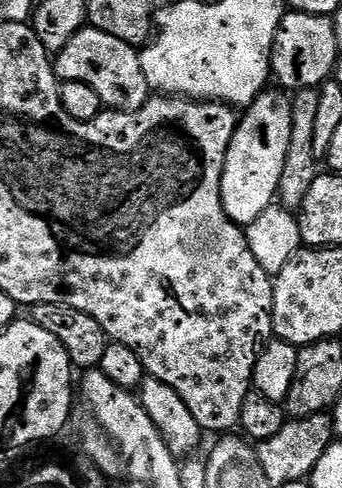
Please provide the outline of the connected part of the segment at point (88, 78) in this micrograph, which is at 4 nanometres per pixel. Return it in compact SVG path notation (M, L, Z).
M91 25L85 26L58 52L54 59L54 70L57 80L90 85L105 108L131 113L140 111L149 102L150 88L142 73L137 48Z

